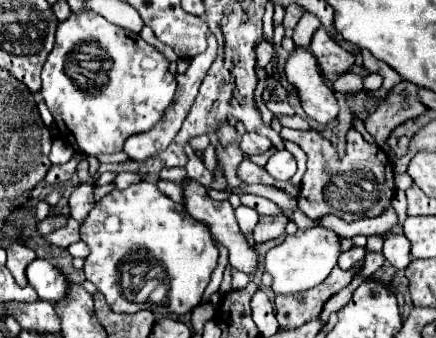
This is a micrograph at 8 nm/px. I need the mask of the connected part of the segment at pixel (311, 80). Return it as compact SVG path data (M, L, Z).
M295 48L285 64L287 80L295 87L301 106L309 118L329 124L337 118L339 104L335 92L325 84L317 70L317 60L307 48Z

